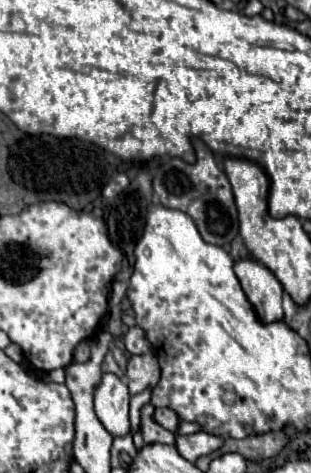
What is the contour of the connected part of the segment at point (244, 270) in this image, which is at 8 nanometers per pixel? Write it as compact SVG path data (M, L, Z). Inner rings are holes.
M244 257L234 263L234 273L240 285L254 305L258 317L266 323L282 319L282 285L270 269L266 269L254 257Z

